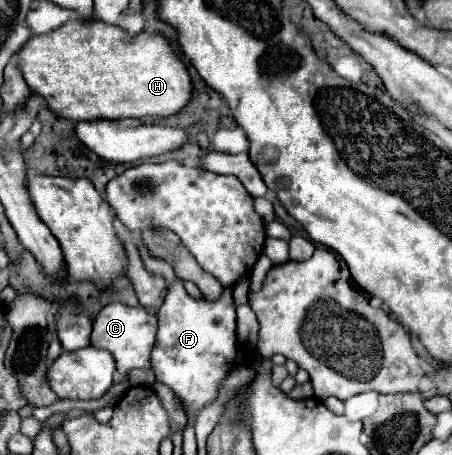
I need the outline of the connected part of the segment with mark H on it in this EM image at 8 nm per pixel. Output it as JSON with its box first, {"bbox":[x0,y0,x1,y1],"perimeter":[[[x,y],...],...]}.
{"bbox":[18,20,192,122],"perimeter":[[[68,20],[46,36],[30,38],[18,52],[18,66],[26,84],[48,102],[48,108],[58,116],[74,122],[96,118],[166,118],[178,114],[192,100],[192,80],[186,64],[178,58],[162,32],[142,30],[140,34],[130,34],[124,28],[106,24],[102,20]]]}

